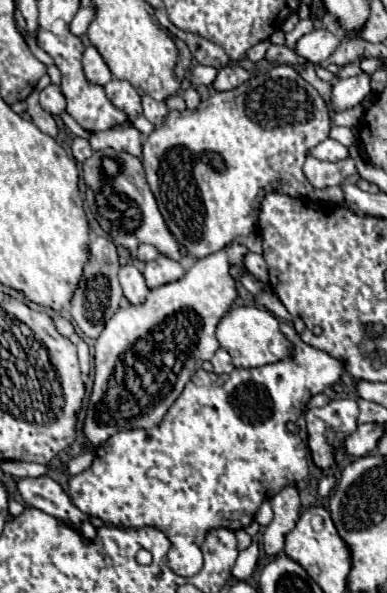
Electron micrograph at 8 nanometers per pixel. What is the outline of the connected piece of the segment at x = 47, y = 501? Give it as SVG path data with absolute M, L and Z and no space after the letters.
M49 475L23 477L17 481L17 491L29 507L35 507L61 521L71 521L73 525L81 525L83 521L91 521L95 527L105 525L101 519L81 513L65 495L61 485L55 483Z

